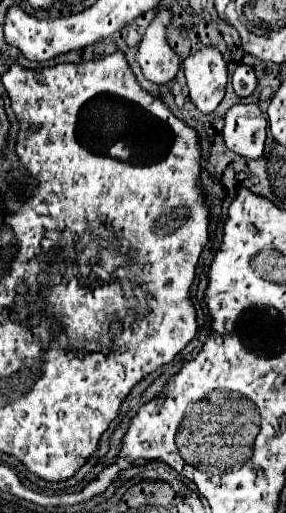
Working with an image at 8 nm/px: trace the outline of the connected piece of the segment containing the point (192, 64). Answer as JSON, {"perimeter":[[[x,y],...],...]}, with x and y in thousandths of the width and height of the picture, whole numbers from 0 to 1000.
{"perimeter":[[[741,90],[706,92],[643,119],[643,135],[671,201],[706,220],[741,220],[783,193],[797,158],[797,127],[769,99]]]}

